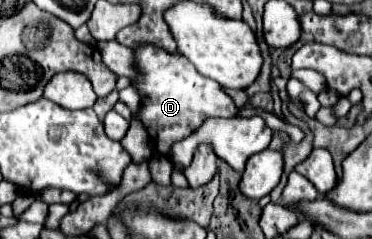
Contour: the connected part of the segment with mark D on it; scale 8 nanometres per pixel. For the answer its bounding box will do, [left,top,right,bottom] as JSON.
[133,45,237,155]

